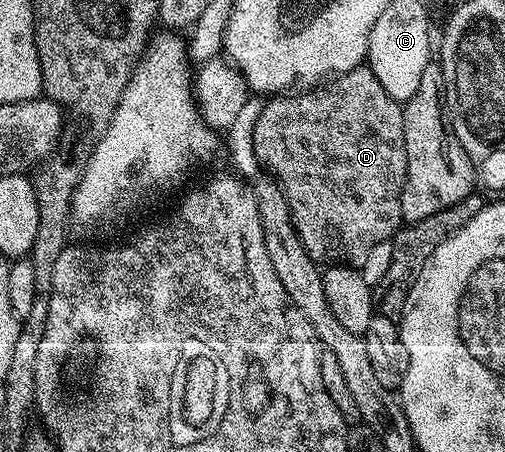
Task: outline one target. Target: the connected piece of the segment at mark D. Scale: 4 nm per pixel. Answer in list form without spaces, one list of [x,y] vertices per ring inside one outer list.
[[[366,64],[305,92],[271,97],[263,105],[252,132],[254,154],[275,174],[271,175],[286,197],[294,230],[311,258],[326,264],[357,263],[376,244],[391,241],[403,225],[402,189],[408,168],[403,109],[403,103],[384,92]]]

